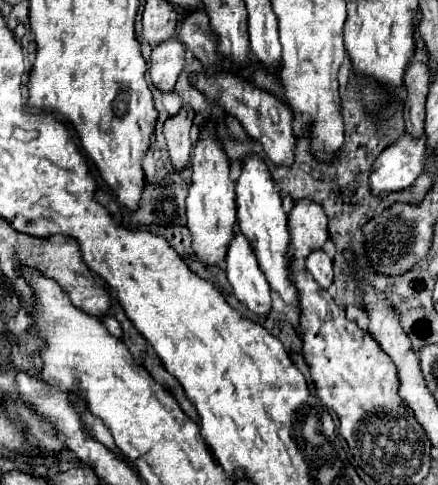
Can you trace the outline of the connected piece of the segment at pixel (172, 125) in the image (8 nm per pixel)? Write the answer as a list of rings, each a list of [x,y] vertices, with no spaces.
[[[182,109],[176,117],[170,117],[164,123],[164,137],[166,137],[168,153],[170,153],[170,159],[172,159],[172,165],[176,171],[182,171],[186,167],[186,163],[190,161],[192,119],[194,119],[194,115],[186,113],[186,109]]]

